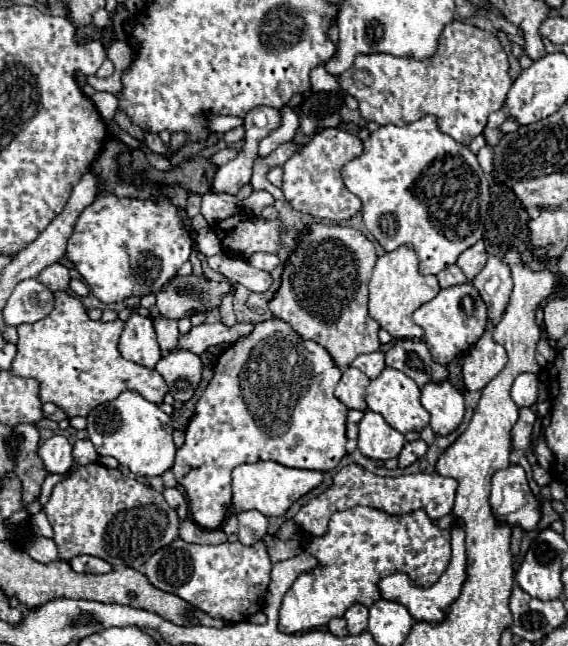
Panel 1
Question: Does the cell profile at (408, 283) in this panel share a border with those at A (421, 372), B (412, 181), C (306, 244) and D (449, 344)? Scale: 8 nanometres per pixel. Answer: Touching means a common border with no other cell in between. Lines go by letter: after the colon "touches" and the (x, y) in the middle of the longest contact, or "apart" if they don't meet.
A: touches (410, 338)
B: touches (416, 257)
C: touches (367, 296)
D: touches (416, 309)

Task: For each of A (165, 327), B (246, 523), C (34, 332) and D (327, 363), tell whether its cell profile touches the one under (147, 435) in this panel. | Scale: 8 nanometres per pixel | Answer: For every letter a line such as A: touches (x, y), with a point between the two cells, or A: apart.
A: apart
B: apart
C: touches (123, 391)
D: touches (174, 458)

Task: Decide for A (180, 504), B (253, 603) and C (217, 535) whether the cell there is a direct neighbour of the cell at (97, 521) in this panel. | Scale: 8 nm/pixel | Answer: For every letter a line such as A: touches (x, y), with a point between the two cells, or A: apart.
A: touches (170, 506)
B: touches (157, 551)
C: touches (178, 528)

